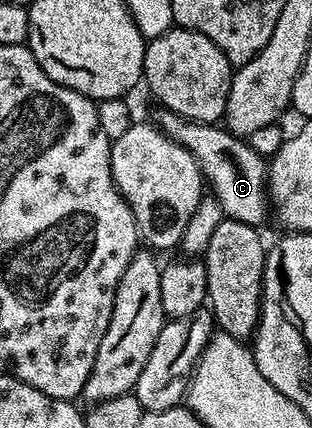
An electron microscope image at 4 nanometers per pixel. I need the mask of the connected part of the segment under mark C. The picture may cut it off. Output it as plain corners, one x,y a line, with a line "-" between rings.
162,106
156,109
153,117
155,127
193,154
210,195
221,202
224,217
246,224
262,225
262,220
269,216
268,161
258,156
246,139
233,135
218,123
202,124
196,120
186,120
184,116
178,116

